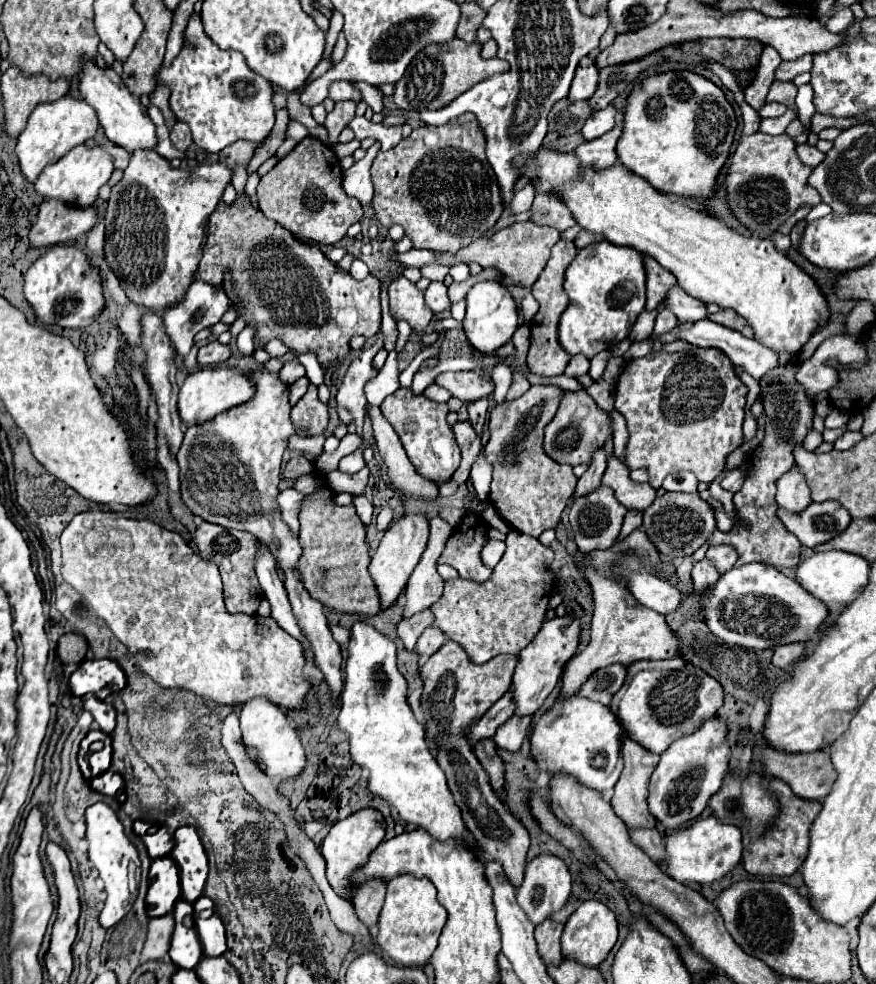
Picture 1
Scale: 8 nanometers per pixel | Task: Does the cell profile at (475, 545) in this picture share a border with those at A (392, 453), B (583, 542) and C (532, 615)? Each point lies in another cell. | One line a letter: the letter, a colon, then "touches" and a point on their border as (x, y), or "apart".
A: apart
B: apart
C: touches (477, 581)

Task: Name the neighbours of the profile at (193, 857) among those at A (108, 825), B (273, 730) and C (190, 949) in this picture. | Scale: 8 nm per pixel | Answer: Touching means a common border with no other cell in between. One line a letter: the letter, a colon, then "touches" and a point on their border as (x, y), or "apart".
A: apart
B: apart
C: touches (187, 900)

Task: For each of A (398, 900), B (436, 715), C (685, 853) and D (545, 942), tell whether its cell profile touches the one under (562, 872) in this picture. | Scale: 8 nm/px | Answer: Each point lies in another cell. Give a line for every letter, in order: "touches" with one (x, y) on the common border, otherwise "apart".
A: apart
B: touches (523, 875)
C: apart
D: touches (553, 912)

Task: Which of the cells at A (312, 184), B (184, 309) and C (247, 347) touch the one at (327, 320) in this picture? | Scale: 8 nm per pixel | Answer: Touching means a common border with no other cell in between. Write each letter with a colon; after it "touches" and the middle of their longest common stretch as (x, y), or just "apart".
A: touches (279, 224)
B: touches (209, 282)
C: touches (254, 333)

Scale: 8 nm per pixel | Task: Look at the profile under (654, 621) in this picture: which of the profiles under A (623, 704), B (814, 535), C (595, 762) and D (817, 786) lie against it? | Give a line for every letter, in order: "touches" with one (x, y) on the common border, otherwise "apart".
A: touches (652, 659)
B: apart
C: touches (568, 698)
D: apart

